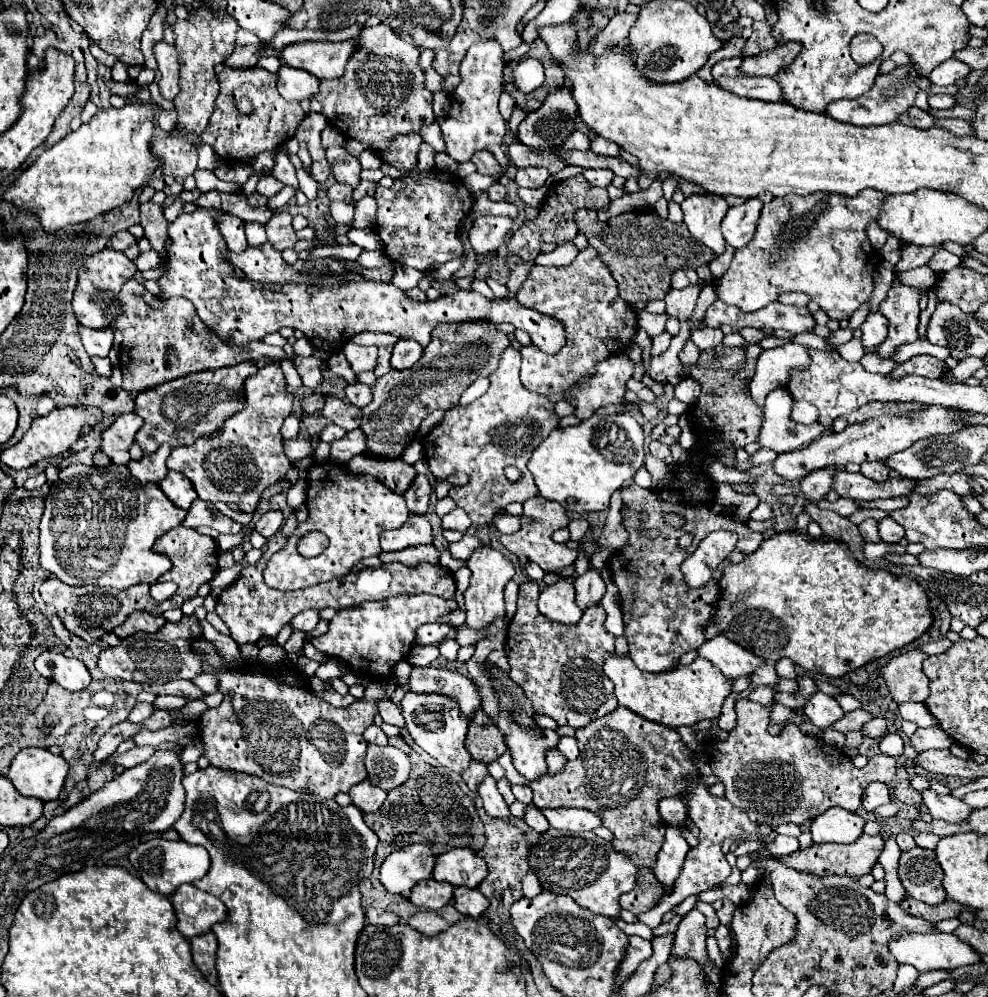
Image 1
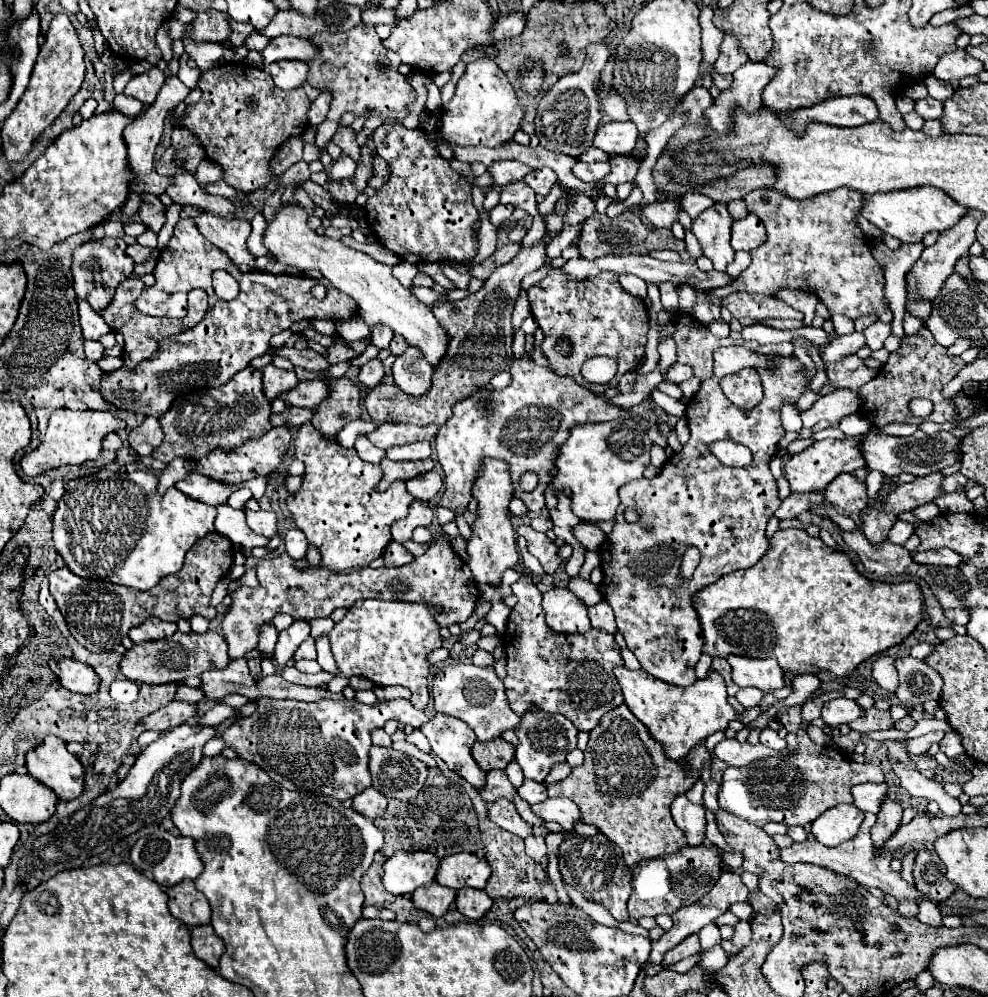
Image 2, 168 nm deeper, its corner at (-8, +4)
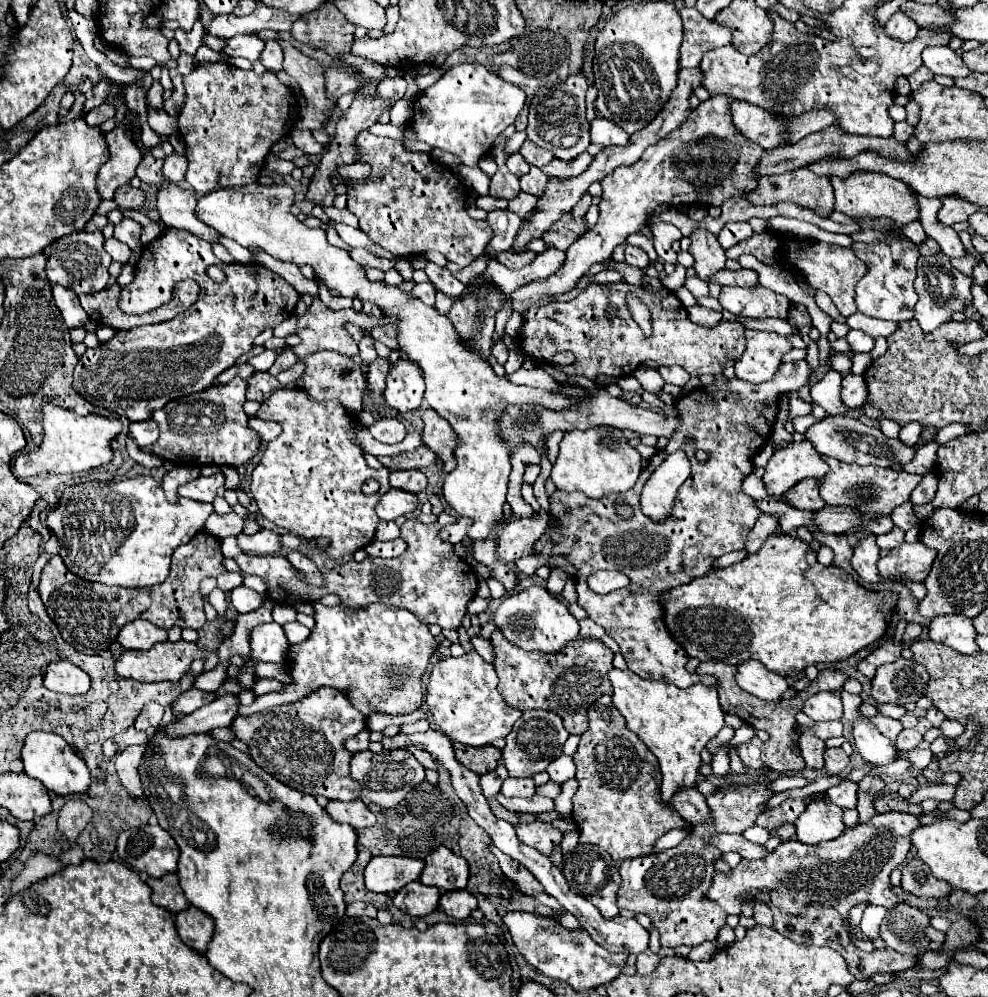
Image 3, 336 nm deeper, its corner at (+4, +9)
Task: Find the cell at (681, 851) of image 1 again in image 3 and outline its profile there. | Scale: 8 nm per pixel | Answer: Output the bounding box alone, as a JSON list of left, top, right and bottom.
[608,670,724,804]

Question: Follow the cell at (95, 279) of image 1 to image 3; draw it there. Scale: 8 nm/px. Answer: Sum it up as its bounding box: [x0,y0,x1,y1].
[46,232,112,294]

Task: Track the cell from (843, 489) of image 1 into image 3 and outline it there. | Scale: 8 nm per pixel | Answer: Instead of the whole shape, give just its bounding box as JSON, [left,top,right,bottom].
[782,480,826,510]

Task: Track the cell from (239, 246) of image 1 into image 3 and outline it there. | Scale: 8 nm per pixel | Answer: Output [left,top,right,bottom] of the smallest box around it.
[136,150,166,186]

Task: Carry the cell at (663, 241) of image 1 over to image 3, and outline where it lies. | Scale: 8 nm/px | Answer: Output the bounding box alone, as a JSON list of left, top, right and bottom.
[542,212,586,250]

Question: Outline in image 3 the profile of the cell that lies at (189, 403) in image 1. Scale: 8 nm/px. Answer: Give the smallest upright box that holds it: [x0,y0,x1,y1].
[144,378,260,466]

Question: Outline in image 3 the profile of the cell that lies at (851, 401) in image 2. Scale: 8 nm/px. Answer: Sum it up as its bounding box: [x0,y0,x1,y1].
[842,374,866,408]

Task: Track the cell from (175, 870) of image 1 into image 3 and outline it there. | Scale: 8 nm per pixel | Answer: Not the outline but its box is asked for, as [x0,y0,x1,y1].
[116,826,178,878]

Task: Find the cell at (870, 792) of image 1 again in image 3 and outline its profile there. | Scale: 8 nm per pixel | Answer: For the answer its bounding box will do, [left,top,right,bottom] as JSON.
[826,780,858,808]

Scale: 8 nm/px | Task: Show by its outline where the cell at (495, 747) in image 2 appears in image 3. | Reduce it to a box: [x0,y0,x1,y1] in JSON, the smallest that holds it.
[454,744,502,776]

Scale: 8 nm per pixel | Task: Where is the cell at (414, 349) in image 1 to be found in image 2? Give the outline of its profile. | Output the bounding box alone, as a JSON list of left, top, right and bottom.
[392,347,432,395]

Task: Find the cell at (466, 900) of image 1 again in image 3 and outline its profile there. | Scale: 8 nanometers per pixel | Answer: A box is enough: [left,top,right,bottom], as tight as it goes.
[440,890,476,920]

